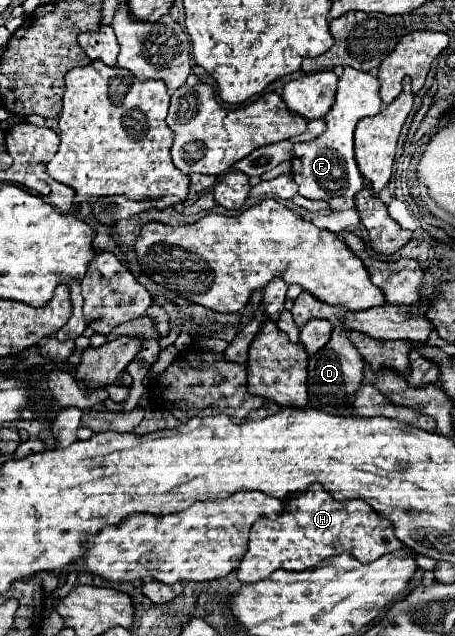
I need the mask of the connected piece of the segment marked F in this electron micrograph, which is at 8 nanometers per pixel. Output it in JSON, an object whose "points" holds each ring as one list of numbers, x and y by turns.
{"points":[[345,67,339,77,335,107,325,115,327,129,317,139,307,143,295,143,293,151,293,179,299,185,299,195,307,199,323,199,335,211,353,209,353,197,363,189,363,175,353,153,353,131,359,119,377,115,381,111,379,79,371,73]]}

